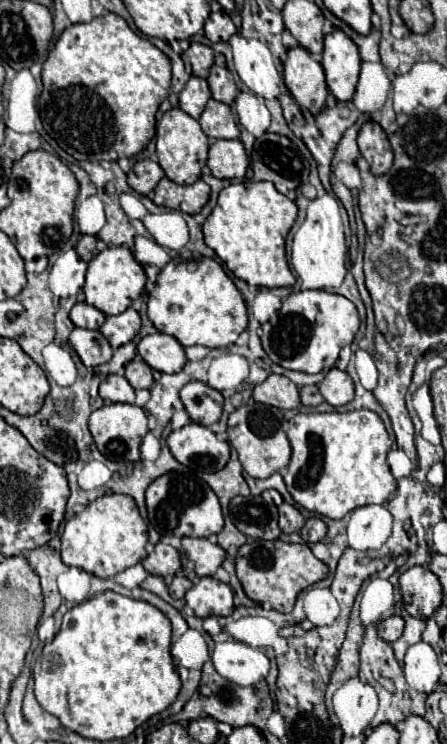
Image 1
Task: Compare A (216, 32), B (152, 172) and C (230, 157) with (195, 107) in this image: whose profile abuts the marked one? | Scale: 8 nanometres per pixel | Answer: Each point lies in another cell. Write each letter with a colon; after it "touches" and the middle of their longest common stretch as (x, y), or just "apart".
A: apart
B: apart
C: apart

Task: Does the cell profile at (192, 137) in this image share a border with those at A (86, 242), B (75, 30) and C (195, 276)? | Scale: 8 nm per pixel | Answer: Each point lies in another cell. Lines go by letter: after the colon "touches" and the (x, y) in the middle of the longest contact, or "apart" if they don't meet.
A: apart
B: touches (155, 129)
C: apart

